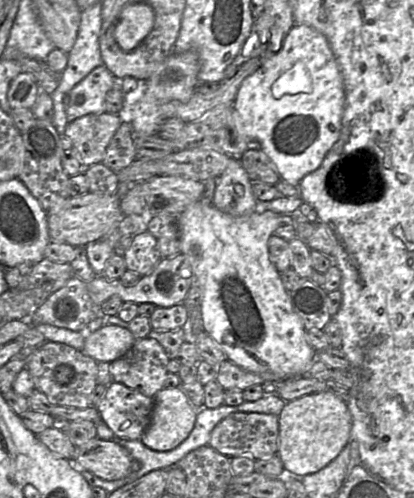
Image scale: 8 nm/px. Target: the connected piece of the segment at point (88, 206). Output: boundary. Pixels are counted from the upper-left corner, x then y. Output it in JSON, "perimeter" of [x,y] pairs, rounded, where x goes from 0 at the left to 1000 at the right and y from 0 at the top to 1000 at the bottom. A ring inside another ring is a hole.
{"perimeter":[[[213,386],[196,394],[164,396],[145,414],[135,414],[114,430],[121,480],[176,496],[208,496],[256,476],[295,434],[300,432],[290,418],[290,396],[283,390]]]}

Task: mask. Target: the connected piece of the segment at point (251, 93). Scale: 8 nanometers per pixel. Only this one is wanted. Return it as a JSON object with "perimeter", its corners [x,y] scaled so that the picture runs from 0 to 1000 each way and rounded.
{"perimeter":[[[713,48],[688,72],[679,96],[667,106],[645,114],[633,131],[582,167],[560,213],[572,259],[587,275],[609,287],[604,295],[628,299],[652,319],[674,349],[676,361],[696,367],[725,367],[742,349],[773,335],[787,309],[816,283],[829,253],[829,235],[836,217],[831,153],[790,76],[746,50]]]}

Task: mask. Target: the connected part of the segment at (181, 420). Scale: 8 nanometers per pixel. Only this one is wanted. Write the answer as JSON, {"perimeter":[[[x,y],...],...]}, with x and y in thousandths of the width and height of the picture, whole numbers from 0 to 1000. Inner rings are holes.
{"perimeter":[[[394,779],[372,801],[367,843],[338,886],[374,906],[413,906],[466,863],[478,823],[430,779]]]}

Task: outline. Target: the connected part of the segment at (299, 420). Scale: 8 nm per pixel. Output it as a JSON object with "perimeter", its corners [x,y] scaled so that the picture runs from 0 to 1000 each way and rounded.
{"perimeter":[[[766,787],[691,807],[671,837],[671,908],[686,952],[725,962],[766,950],[804,928],[833,902],[853,861],[843,813],[792,787]]]}

